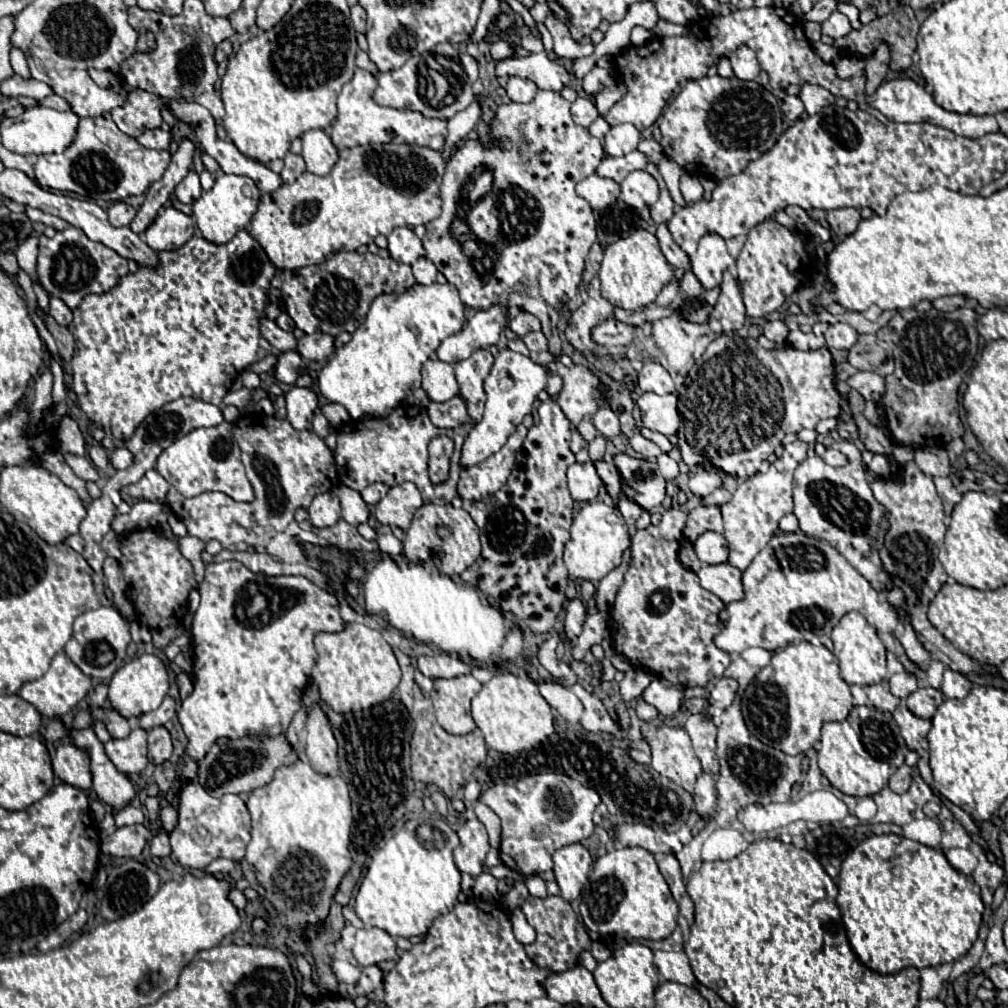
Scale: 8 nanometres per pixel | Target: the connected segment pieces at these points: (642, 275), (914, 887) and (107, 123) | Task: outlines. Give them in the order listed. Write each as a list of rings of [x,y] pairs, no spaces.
[[[633,228],[622,235],[617,242],[609,244],[603,254],[599,268],[601,278],[601,296],[607,298],[613,306],[625,310],[639,310],[651,304],[663,286],[673,280],[673,268],[665,260],[655,234],[642,228]]]
[[[881,834],[863,840],[843,860],[837,886],[837,906],[847,928],[849,944],[859,960],[879,974],[895,974],[909,966],[921,970],[927,966],[953,964],[977,940],[983,902],[977,894],[975,882],[951,868],[943,852],[927,848],[909,838],[897,834]]]
[[[97,116],[81,118],[71,146],[61,154],[41,154],[33,168],[41,188],[75,192],[93,200],[117,202],[127,196],[145,194],[147,188],[163,176],[169,160],[171,154],[167,150],[145,148],[135,138],[123,134],[113,120]]]

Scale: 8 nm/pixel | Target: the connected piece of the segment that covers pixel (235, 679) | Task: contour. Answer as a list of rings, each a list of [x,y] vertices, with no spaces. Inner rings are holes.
[[[229,560],[221,564],[209,564],[205,578],[199,584],[201,604],[193,616],[193,692],[183,700],[179,710],[179,722],[189,738],[187,754],[201,760],[219,738],[243,738],[267,734],[275,736],[285,732],[295,712],[301,708],[301,694],[311,680],[311,668],[317,654],[313,654],[313,638],[317,632],[341,632],[345,622],[339,614],[339,600],[335,594],[319,588],[305,576],[263,576],[247,570],[241,562]],[[247,584],[259,586],[259,592],[267,598],[267,608],[255,622],[239,620],[237,606],[241,604],[241,592]]]

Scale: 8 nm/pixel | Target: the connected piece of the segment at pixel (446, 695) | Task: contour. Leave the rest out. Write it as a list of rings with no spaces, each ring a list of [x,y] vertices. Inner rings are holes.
[[[471,674],[457,678],[439,678],[435,680],[435,688],[431,692],[431,700],[435,706],[437,722],[453,734],[469,734],[475,730],[475,722],[471,716],[471,700],[481,690],[481,682]]]

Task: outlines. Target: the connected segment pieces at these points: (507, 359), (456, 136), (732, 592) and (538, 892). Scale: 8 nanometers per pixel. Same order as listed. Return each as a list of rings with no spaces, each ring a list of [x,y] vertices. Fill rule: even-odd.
[[[509,348],[501,350],[495,356],[495,364],[493,364],[489,376],[485,378],[487,402],[485,402],[483,420],[473,426],[473,430],[469,432],[469,436],[465,440],[461,466],[467,468],[473,464],[479,464],[485,458],[489,458],[491,454],[495,454],[497,450],[501,450],[501,446],[507,442],[507,438],[513,434],[513,430],[521,424],[523,416],[527,416],[533,410],[533,402],[537,400],[539,392],[547,388],[549,376],[551,376],[549,366],[541,366],[541,364],[533,362],[529,356],[517,354]]]
[[[473,100],[469,108],[465,108],[463,112],[457,112],[457,114],[447,122],[449,136],[447,136],[445,150],[443,150],[443,158],[445,158],[445,162],[449,162],[449,154],[451,154],[451,150],[457,146],[457,142],[465,140],[465,136],[475,128],[479,116],[481,116],[479,102]]]
[[[703,564],[697,576],[701,580],[701,586],[719,596],[725,604],[737,602],[745,596],[745,590],[741,586],[741,570],[731,564]]]
[[[529,876],[529,878],[525,880],[525,886],[529,888],[529,894],[531,894],[531,896],[539,896],[539,898],[545,898],[545,896],[547,896],[547,892],[545,892],[545,882],[543,882],[543,878],[539,878],[539,876]]]

